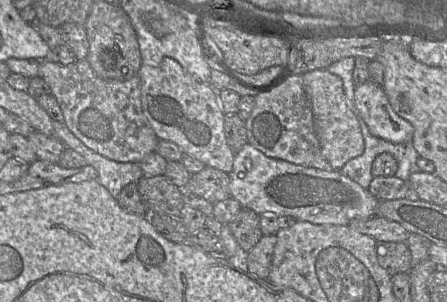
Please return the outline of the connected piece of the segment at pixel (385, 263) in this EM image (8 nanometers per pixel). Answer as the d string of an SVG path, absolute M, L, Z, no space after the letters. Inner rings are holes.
M405 242L376 243L378 263L392 277L398 273L409 273L412 269L412 255Z

